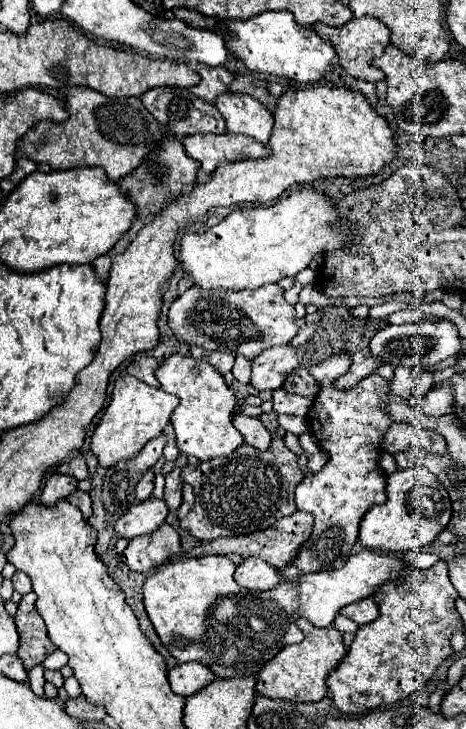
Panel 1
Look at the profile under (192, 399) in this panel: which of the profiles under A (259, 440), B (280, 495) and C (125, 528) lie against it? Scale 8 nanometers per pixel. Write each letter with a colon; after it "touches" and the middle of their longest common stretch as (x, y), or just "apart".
A: touches (236, 429)
B: touches (222, 457)
C: apart

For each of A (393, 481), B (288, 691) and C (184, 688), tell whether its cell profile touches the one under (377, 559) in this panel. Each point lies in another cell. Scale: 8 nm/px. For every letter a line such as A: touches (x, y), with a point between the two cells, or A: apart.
A: touches (372, 550)
B: touches (294, 643)
C: touches (202, 664)

